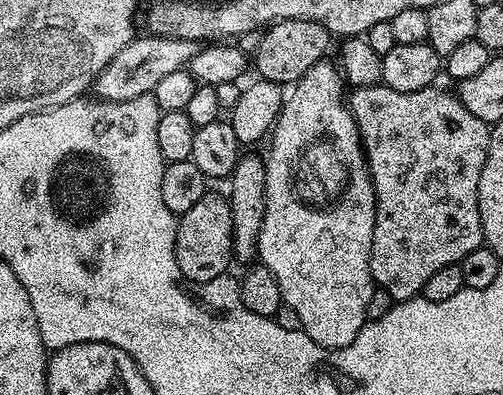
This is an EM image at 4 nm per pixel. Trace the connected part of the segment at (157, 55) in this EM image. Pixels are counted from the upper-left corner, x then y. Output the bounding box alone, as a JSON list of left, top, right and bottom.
[95,33,199,103]

